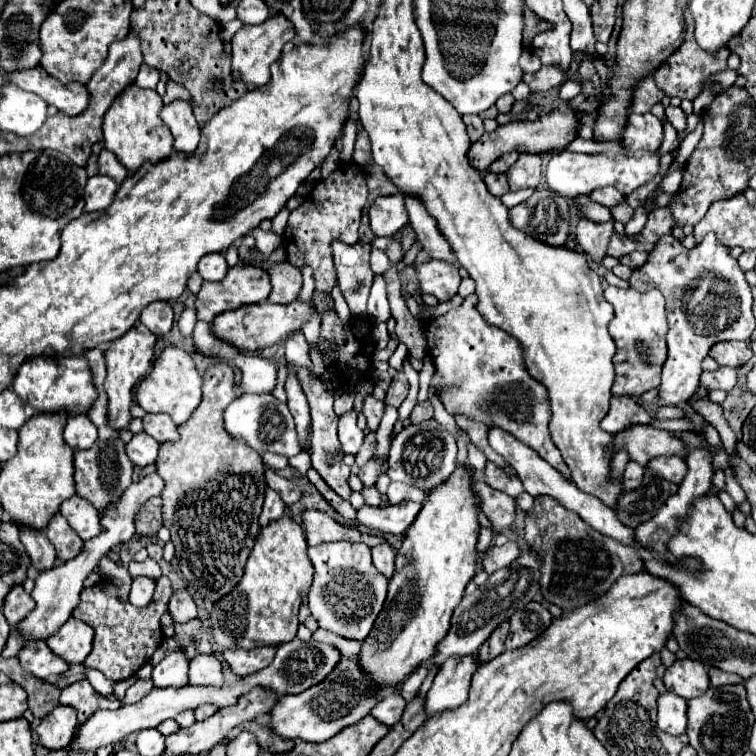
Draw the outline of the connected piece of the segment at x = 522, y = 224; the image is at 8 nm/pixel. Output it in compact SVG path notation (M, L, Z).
M535 190L529 200L509 210L511 224L529 236L551 244L563 246L571 228L569 204L561 196L553 196L549 190Z

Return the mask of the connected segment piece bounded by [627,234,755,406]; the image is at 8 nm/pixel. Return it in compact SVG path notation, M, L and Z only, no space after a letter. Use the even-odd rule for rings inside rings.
M671 234L659 238L647 256L647 262L641 268L635 268L627 282L639 292L657 288L667 300L669 358L663 366L659 386L659 400L665 406L683 406L697 392L699 376L703 372L701 362L713 344L725 340L747 340L755 330L751 286L747 284L737 258L731 256L731 248L723 246L715 234L707 234L691 250ZM703 310L707 310L705 316L701 316Z

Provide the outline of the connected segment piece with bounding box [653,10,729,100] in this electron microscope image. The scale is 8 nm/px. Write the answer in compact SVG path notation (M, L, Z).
M685 10L685 40L679 46L679 50L675 50L675 54L671 54L671 58L667 58L667 62L663 62L663 66L659 66L659 70L655 70L655 84L659 86L659 90L663 90L667 96L677 96L677 98L687 98L687 100L695 100L703 88L705 78L709 78L715 72L721 72L727 68L727 58L729 58L729 48L723 48L715 54L707 54L705 50L699 50L695 38L693 38L693 20L691 20L691 12Z

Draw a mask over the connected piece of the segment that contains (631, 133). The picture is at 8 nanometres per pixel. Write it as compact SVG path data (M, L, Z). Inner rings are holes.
M629 114L627 126L621 134L621 144L629 152L637 150L659 150L663 142L661 120L653 114Z

